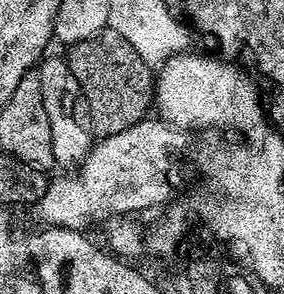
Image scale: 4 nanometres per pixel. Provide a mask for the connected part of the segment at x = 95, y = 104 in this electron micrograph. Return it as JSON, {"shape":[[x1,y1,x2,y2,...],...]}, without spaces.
{"shape":[[104,30,93,38,85,38,85,42,77,42,66,49,65,59,89,106,91,130,96,137,129,130,129,126,141,122,153,108,153,70,121,34]]}

